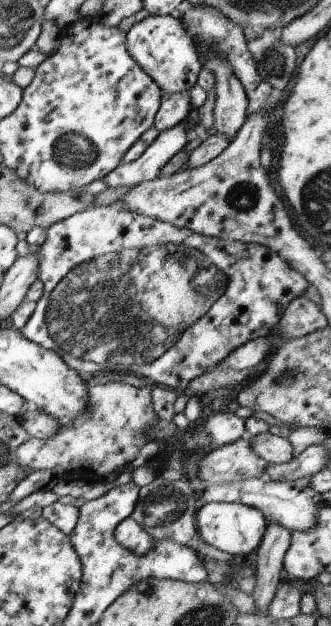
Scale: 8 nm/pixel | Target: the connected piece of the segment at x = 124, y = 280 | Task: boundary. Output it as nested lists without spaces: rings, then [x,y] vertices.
[[[119,200],[112,205],[105,205],[105,207],[91,206],[87,210],[76,212],[51,225],[45,230],[45,241],[33,250],[37,253],[37,261],[39,261],[37,263],[37,279],[41,281],[42,293],[41,297],[37,299],[35,309],[29,315],[27,323],[18,330],[20,335],[43,349],[55,351],[61,361],[78,374],[81,372],[93,376],[100,373],[133,374],[150,384],[161,385],[163,388],[171,390],[185,390],[189,381],[203,373],[215,370],[215,367],[229,355],[230,351],[237,349],[239,345],[267,336],[276,327],[285,306],[295,298],[303,296],[305,289],[309,287],[308,281],[295,268],[292,268],[287,260],[264,245],[205,237],[189,231],[189,229],[161,223],[153,217],[137,215],[133,211],[125,209]]]

